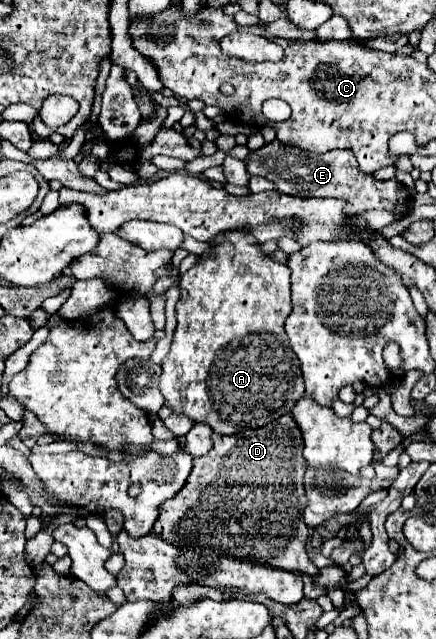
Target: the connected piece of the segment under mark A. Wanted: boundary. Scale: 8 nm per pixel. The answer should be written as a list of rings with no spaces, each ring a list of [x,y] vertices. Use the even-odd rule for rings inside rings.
[[[247,229],[221,233],[213,237],[211,251],[181,275],[181,297],[177,301],[177,329],[171,351],[163,361],[159,389],[165,405],[175,415],[187,415],[193,423],[207,423],[219,435],[241,433],[263,427],[285,413],[291,413],[295,401],[303,397],[305,385],[283,323],[291,315],[289,267],[261,253],[259,243]]]

